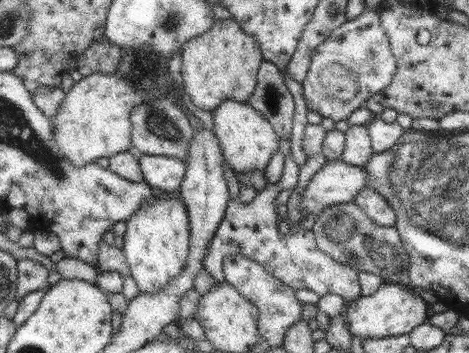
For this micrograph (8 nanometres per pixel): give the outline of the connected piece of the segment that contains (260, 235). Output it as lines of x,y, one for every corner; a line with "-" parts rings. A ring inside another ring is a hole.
287,154
284,157
284,167
279,180
269,184
261,191
256,192
248,204
239,200
229,200
224,212
224,219
216,229
216,235
210,241
210,251
204,257
203,268
214,277
217,283
224,281
223,261
228,255
242,255
251,261
264,266
274,278
292,286
294,290
308,289
319,297
325,294
335,294
343,300
357,300
360,296
357,283
357,271
349,265
341,264
332,259
328,254
317,249
315,237
311,230
299,230
293,235
288,233
280,236
277,232
277,216
274,199
280,191
291,191
297,183
297,174
300,167
295,165
293,157

